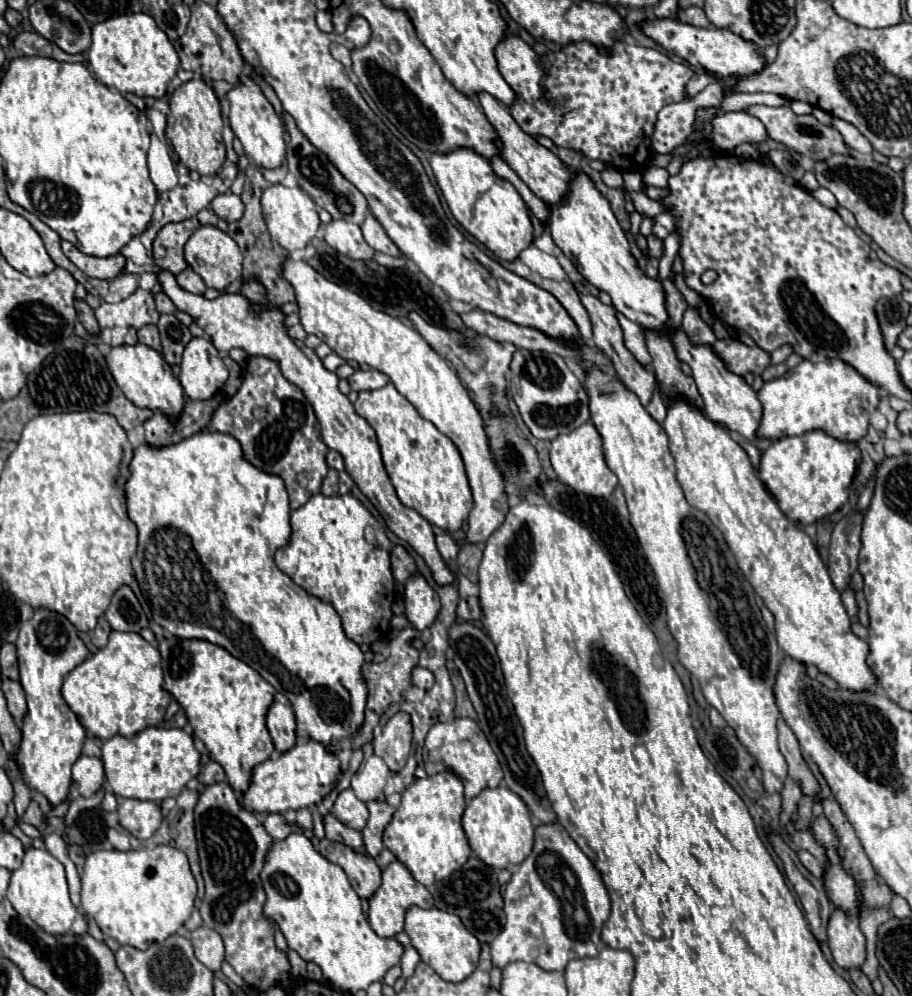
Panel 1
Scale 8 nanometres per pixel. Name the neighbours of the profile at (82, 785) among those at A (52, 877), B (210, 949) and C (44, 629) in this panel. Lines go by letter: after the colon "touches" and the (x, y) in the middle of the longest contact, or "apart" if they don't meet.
A: apart
B: apart
C: touches (71, 771)

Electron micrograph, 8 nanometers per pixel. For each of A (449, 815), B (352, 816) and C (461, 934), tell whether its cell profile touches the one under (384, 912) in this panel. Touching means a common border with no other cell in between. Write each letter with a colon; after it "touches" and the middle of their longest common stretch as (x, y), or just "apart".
A: touches (412, 874)
B: apart
C: touches (413, 906)

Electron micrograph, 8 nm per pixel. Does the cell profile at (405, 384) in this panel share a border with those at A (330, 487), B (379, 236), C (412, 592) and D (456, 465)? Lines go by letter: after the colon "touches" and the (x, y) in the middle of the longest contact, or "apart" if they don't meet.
A: apart
B: apart
C: apart
D: touches (448, 438)

